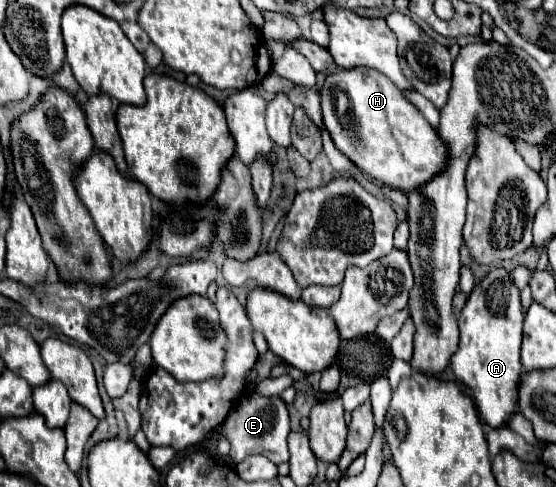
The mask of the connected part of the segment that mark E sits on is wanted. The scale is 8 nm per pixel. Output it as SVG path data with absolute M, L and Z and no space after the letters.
M248 395L234 407L226 423L212 433L212 439L228 439L232 449L230 449L230 459L234 465L242 463L248 455L252 453L262 453L268 457L272 463L280 465L290 459L288 455L288 435L290 435L290 415L288 407L280 397L262 397L262 395Z

